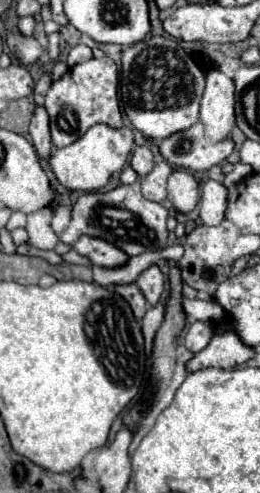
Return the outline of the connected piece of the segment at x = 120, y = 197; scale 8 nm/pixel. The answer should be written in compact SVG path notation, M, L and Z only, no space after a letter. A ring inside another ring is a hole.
M141 179L131 185L119 185L107 193L83 193L73 205L69 227L59 235L67 245L73 245L81 235L101 237L119 247L129 257L145 251L159 251L167 247L167 209L141 195Z

